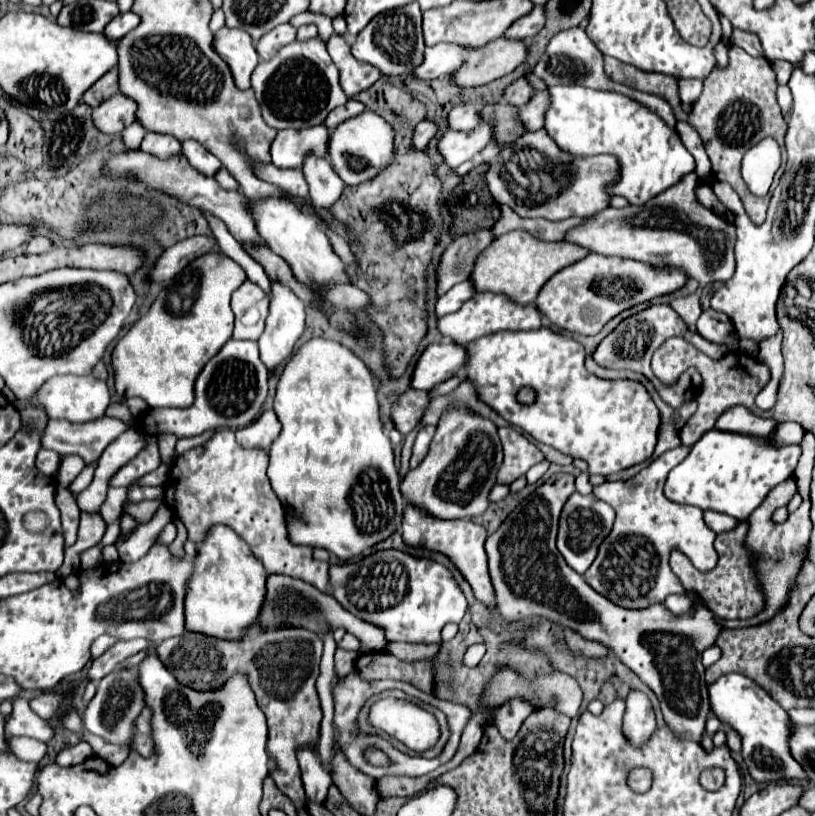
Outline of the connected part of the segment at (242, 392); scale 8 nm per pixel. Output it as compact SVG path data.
M228 340L220 352L210 358L194 382L194 404L190 408L150 408L138 416L140 434L160 436L164 432L176 438L200 436L206 430L244 428L254 422L268 396L268 370L258 356L258 342Z

